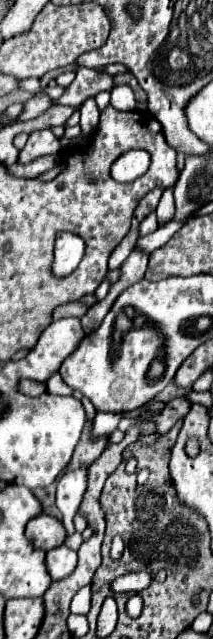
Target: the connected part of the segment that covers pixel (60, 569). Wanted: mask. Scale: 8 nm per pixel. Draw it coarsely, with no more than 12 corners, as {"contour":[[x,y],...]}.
{"contour":[[67,545],[47,551],[45,565],[51,579],[73,573],[77,553]]}

